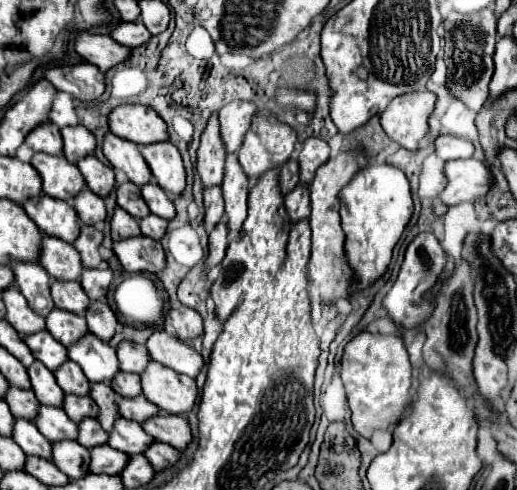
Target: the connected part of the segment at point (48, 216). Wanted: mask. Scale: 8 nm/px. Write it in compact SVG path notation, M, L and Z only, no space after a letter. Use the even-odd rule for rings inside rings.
M41 193L37 197L27 199L23 203L23 209L37 223L37 227L43 233L59 237L67 243L73 243L77 239L77 235L79 235L77 213L69 203Z

